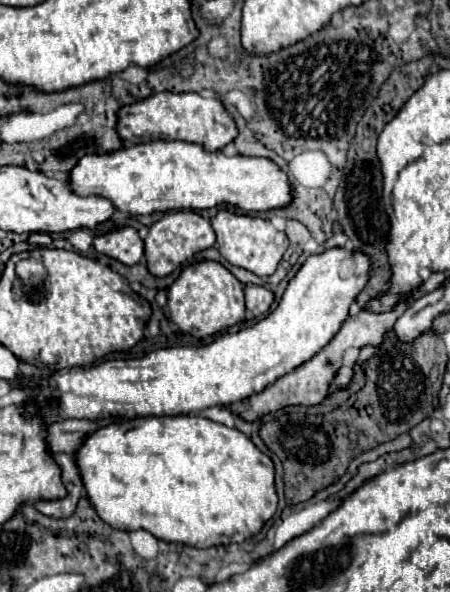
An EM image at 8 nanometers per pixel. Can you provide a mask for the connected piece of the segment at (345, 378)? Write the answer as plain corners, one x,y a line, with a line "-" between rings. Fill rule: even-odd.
343,366
341,370
339,370
339,374
337,374
337,378
335,378
335,382
331,384
331,388
329,388
329,392
333,392
333,390
337,390
337,388
341,388
341,386
347,386
349,384
349,380
351,380
351,368
349,366

